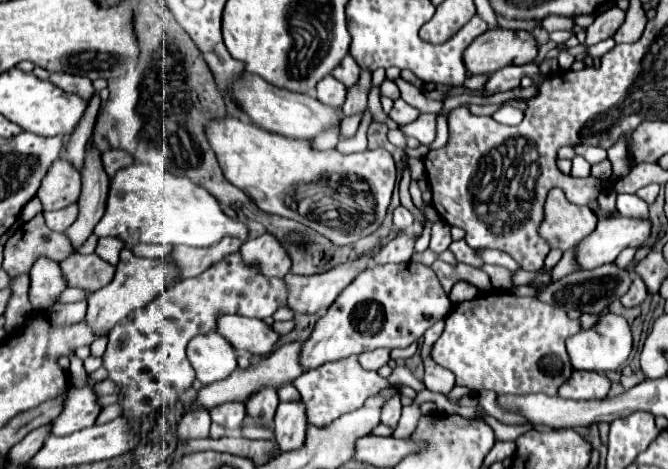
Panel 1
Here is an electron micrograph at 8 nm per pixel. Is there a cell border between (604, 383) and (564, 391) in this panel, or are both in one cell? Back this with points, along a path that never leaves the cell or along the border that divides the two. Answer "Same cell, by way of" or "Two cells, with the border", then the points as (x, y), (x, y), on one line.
Same cell, by way of (587, 389), (571, 393)

